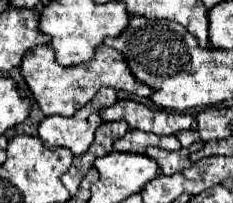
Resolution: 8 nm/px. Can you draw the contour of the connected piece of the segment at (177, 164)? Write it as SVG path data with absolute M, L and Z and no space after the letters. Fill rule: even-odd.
M148 147L146 155L152 157L160 165L164 175L172 175L172 173L184 171L184 169L188 169L192 165L188 161L186 153L182 153L182 151L164 151L160 147Z

